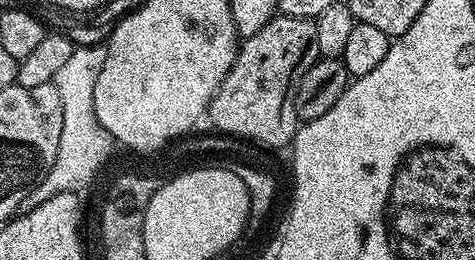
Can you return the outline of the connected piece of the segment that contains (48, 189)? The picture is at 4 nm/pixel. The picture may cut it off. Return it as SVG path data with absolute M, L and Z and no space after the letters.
M107 45L80 46L70 52L66 64L58 71L55 86L58 97L62 99L62 140L58 140L58 156L46 172L46 176L26 196L24 210L38 208L38 204L46 204L50 196L58 196L62 192L76 192L76 168L90 168L92 152L102 152L102 136L107 136L106 128L96 122L94 112L94 84L98 84L98 72L102 72L102 64L106 64Z

